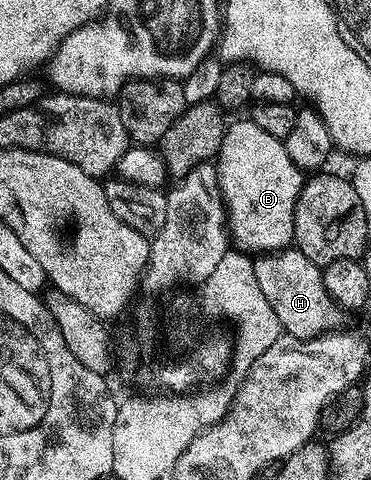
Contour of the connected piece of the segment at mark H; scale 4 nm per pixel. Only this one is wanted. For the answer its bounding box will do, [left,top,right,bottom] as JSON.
[254,249,342,339]

